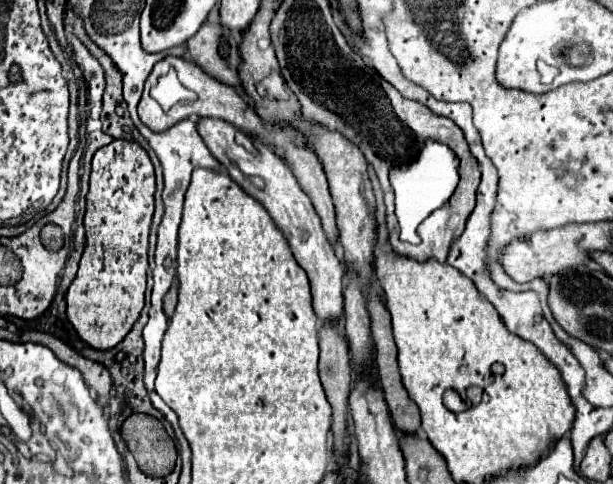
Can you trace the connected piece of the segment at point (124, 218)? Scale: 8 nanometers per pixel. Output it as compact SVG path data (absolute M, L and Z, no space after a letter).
M114 139L96 151L86 197L86 249L80 259L78 277L66 293L66 315L80 339L98 351L116 347L130 333L144 307L155 191L152 161L136 141Z

